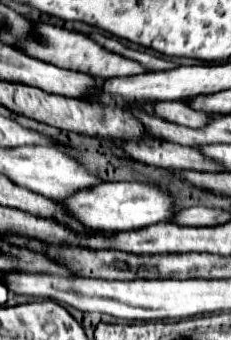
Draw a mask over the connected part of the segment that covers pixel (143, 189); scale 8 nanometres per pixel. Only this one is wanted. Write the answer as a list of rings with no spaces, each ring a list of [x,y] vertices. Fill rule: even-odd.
[[[103,182],[85,190],[77,190],[71,198],[57,200],[67,214],[75,214],[83,226],[97,232],[123,232],[133,228],[145,228],[157,222],[165,222],[177,210],[171,198],[155,186],[141,182]]]

